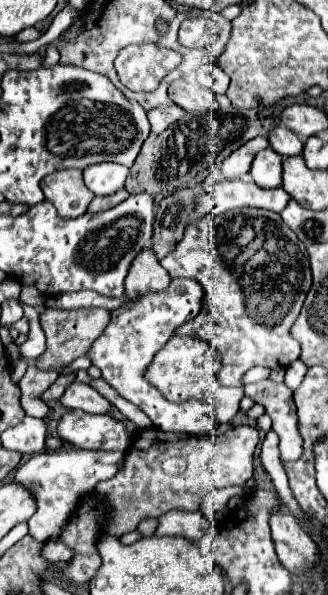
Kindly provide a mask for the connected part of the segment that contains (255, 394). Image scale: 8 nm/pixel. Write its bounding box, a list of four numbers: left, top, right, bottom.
[245,380,303,460]

